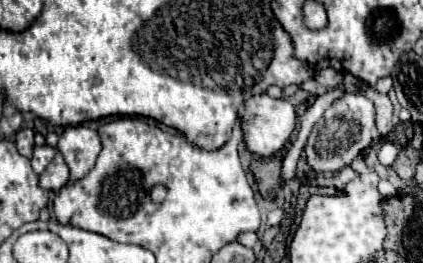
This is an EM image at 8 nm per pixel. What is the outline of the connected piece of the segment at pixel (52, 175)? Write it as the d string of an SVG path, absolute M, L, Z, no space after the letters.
M57 151L53 161L49 163L45 175L39 177L39 183L41 183L41 187L45 187L49 191L59 191L67 181L69 181L69 167L63 161L63 155Z

